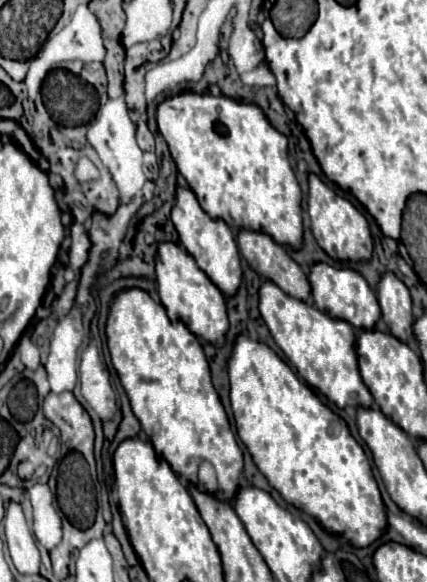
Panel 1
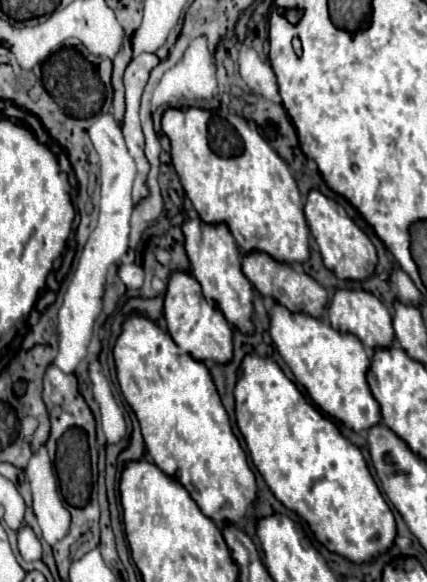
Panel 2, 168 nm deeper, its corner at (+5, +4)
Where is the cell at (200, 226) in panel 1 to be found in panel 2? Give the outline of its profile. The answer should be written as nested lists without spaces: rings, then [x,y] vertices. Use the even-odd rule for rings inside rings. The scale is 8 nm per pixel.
[[[186,216],[186,220],[182,222],[182,232],[186,238],[184,246],[186,246],[190,266],[192,266],[192,276],[200,282],[204,296],[208,296],[210,300],[216,300],[222,314],[226,316],[226,320],[232,326],[240,328],[246,334],[254,332],[254,326],[250,322],[252,284],[242,272],[240,248],[236,244],[236,240],[232,238],[232,234],[228,232],[226,224],[206,224],[200,218]]]

